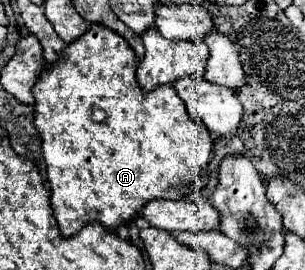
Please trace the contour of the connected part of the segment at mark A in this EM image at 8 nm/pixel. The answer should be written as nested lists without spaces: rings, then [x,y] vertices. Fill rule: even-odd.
[[[90,25],[82,37],[66,45],[60,59],[44,69],[32,87],[34,127],[42,139],[52,211],[66,237],[90,221],[100,221],[114,231],[150,199],[178,199],[180,187],[206,173],[212,153],[210,131],[188,115],[172,85],[160,85],[146,93],[136,81],[136,63],[136,53],[124,37],[104,25]]]

